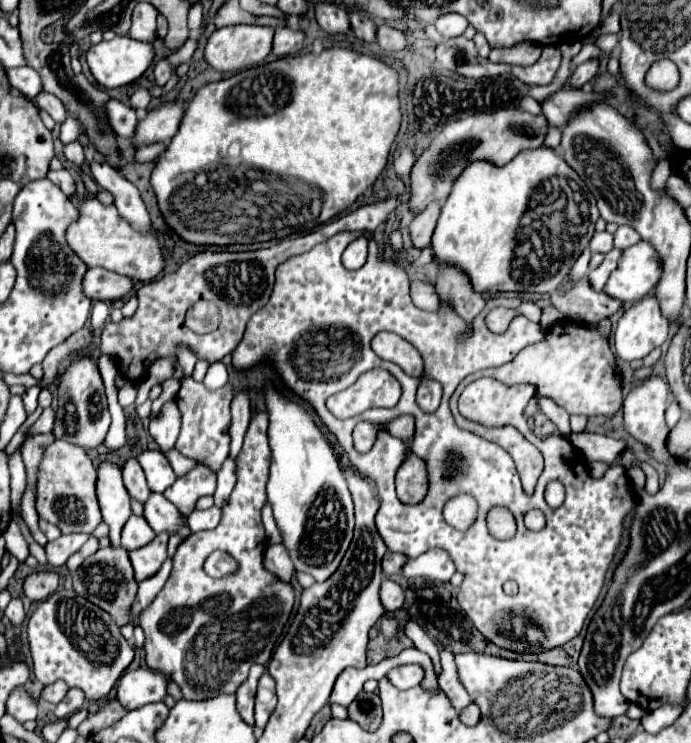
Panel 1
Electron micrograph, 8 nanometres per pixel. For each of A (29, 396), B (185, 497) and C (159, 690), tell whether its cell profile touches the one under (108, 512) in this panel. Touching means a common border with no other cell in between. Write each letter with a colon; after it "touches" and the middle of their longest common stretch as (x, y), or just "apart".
A: apart
B: apart
C: apart

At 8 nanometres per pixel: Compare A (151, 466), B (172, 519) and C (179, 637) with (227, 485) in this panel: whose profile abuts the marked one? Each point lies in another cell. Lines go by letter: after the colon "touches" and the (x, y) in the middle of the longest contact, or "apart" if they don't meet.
A: apart
B: apart
C: touches (235, 483)

